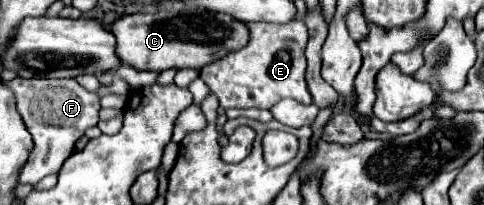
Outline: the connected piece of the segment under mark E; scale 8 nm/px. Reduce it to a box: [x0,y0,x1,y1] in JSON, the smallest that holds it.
[200,20,312,110]

